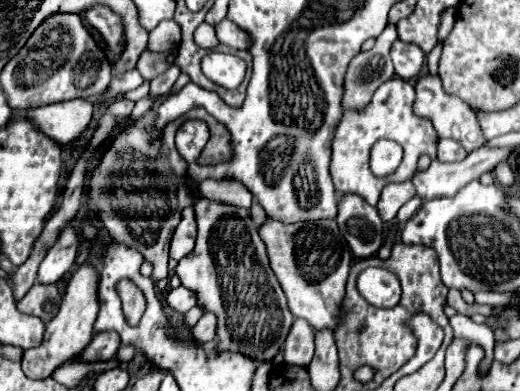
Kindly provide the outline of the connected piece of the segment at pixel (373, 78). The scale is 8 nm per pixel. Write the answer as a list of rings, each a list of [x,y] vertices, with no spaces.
[[[388,25],[384,33],[376,39],[376,45],[360,53],[352,59],[348,73],[346,73],[346,93],[344,93],[344,107],[358,111],[364,109],[372,93],[388,79],[394,77],[394,65],[390,59],[390,47],[398,39],[396,27]]]

